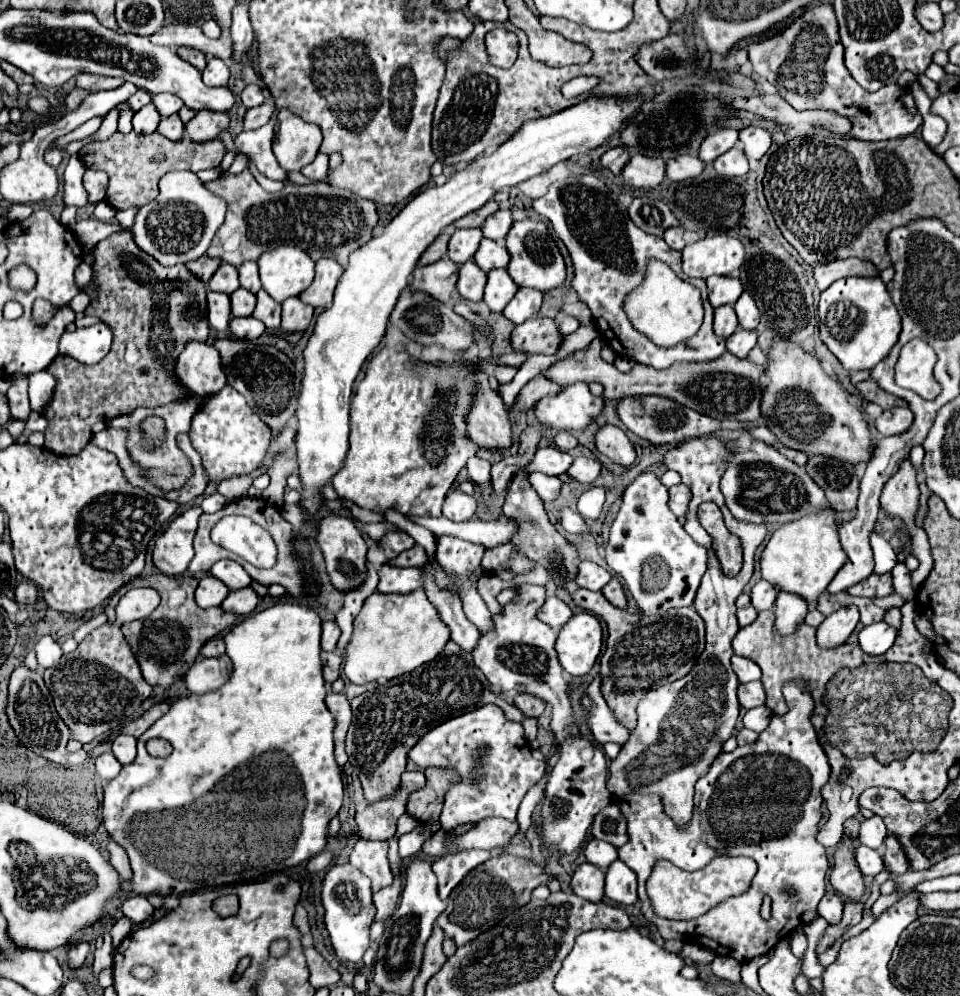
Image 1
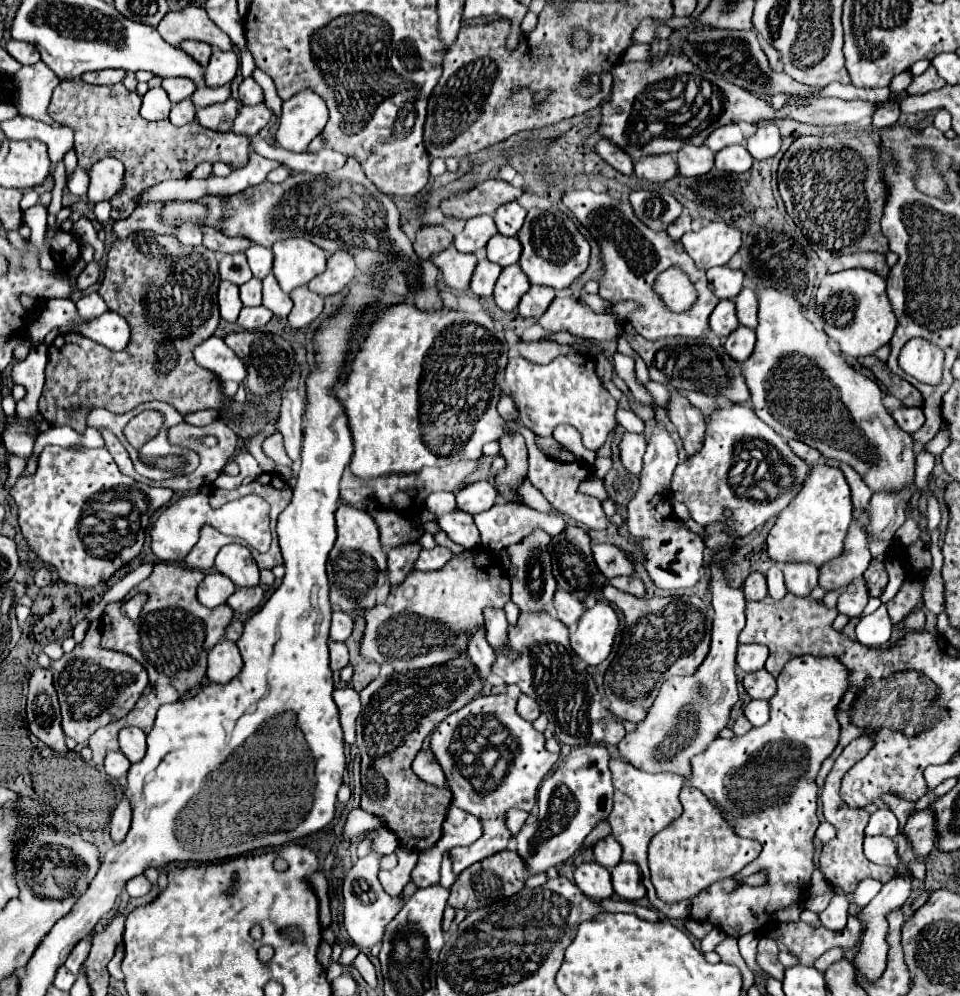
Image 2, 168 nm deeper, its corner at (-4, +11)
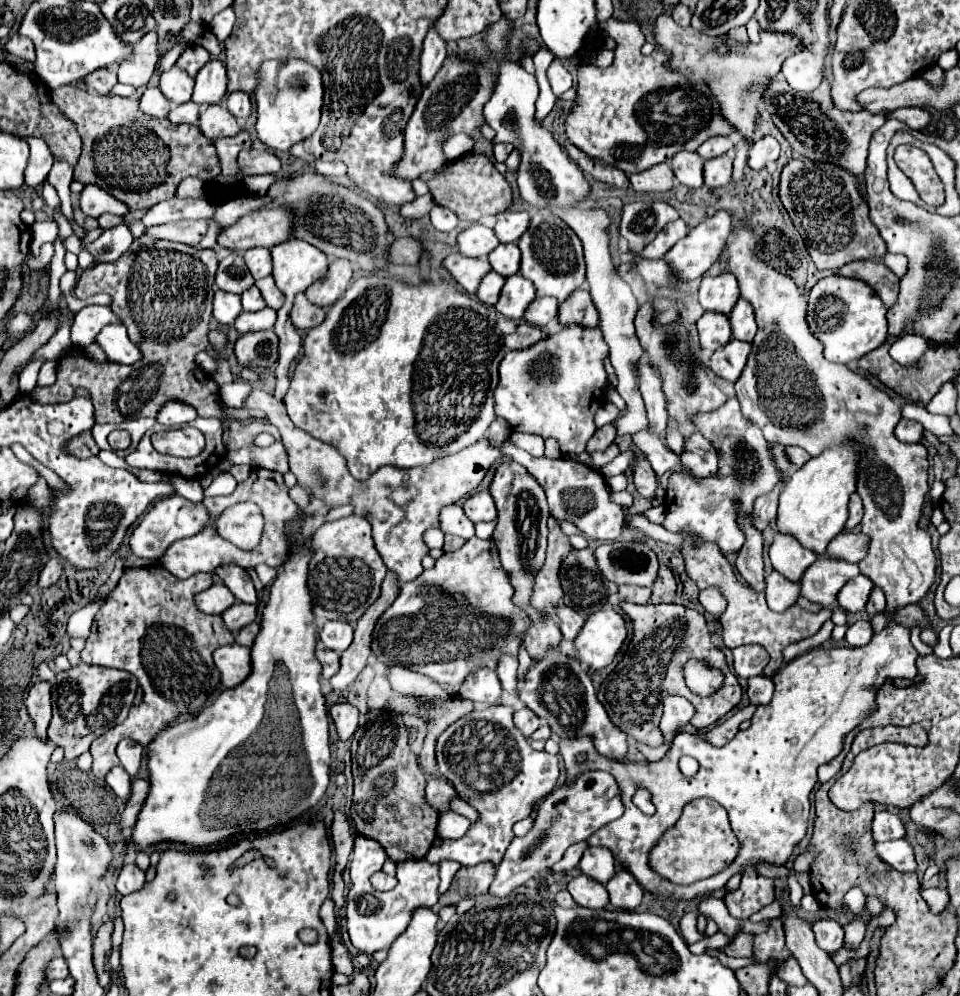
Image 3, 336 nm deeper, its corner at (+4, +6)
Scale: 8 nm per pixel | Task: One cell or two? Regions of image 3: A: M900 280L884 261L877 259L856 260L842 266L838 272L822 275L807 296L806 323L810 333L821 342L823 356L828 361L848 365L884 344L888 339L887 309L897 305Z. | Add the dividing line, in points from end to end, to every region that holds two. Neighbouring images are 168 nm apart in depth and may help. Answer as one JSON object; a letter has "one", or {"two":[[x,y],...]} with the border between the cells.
{"A":{"two":[[838,271],[841,275],[861,279],[887,308]]}}

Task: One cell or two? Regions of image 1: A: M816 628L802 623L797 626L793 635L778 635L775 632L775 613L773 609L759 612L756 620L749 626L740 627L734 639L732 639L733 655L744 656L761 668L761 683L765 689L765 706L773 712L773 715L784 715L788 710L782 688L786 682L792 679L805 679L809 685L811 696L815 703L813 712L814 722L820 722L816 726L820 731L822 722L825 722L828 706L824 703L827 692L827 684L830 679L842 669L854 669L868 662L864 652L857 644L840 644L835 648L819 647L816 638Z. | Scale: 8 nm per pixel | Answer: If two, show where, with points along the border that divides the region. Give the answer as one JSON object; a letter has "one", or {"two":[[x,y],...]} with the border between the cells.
{"A":"one"}

